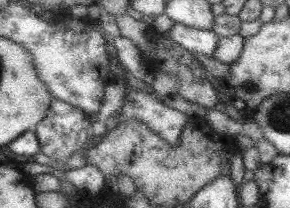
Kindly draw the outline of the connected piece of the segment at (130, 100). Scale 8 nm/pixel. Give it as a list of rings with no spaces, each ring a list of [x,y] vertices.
[[[132,90],[122,107],[118,123],[124,122],[126,117],[134,118],[142,121],[171,145],[180,145],[180,134],[186,122],[190,120],[184,112],[166,106],[162,101],[155,100],[152,94],[142,90]]]

